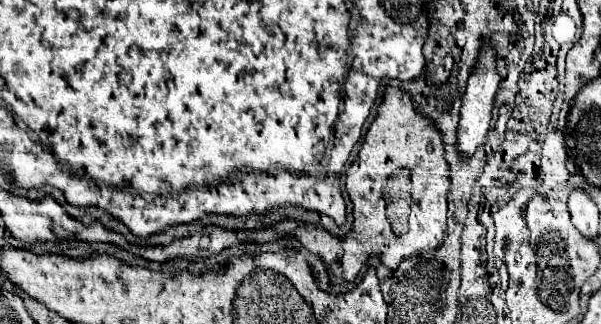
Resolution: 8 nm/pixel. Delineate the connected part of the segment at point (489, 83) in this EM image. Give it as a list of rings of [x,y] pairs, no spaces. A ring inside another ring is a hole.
[[[484,48],[478,60],[476,70],[468,78],[466,94],[462,96],[462,108],[460,108],[460,128],[458,128],[458,148],[462,154],[470,156],[478,146],[484,144],[484,136],[488,132],[488,122],[490,122],[490,110],[494,102],[494,94],[498,90],[500,76],[494,66],[494,52],[490,48]]]

